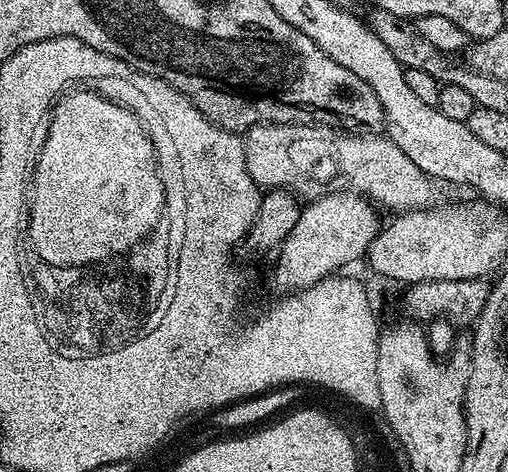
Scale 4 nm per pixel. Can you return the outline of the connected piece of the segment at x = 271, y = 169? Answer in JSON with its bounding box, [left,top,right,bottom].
[243,124,434,214]

